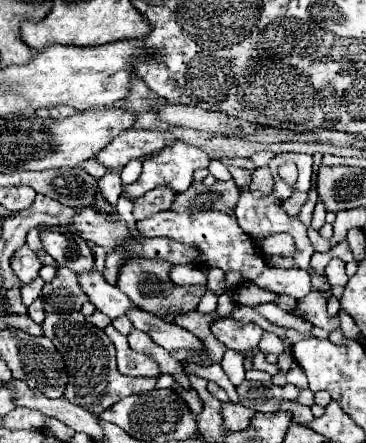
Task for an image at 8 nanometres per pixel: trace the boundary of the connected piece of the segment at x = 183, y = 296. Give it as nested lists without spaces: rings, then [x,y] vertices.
[[[128,259],[122,263],[120,275],[118,275],[118,289],[130,297],[130,301],[152,313],[152,315],[168,315],[168,313],[186,313],[186,311],[194,311],[206,291],[204,285],[188,285],[188,287],[172,287],[170,283],[170,265],[160,261],[160,259]]]

